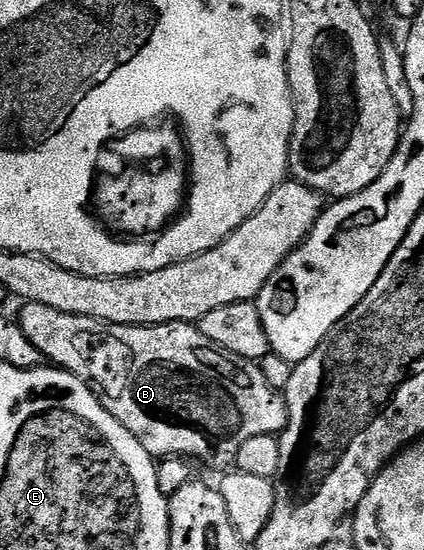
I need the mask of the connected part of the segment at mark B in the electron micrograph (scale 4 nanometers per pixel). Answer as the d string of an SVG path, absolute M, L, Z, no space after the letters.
M27 302L21 308L23 309L22 315L17 315L16 318L18 326L24 332L24 336L28 336L28 340L32 340L32 344L36 344L43 359L47 363L72 372L77 378L87 382L94 395L100 400L102 407L113 418L120 420L120 424L124 424L124 428L128 428L128 432L132 432L132 436L136 436L136 440L140 440L142 447L154 455L155 459L165 460L183 457L187 460L195 460L194 458L199 458L204 465L211 466L212 469L218 470L217 472L222 472L234 466L236 452L240 452L242 445L247 440L252 440L252 436L268 436L269 434L278 436L281 435L286 426L288 420L286 399L279 391L270 387L268 380L264 380L261 365L220 349L216 344L212 344L212 340L208 340L208 336L204 336L204 332L198 330L197 325L189 322L169 322L159 326L121 326L120 324L92 320L88 316L72 316L68 312L56 312L56 308L48 308L45 304L36 304L35 302Z

